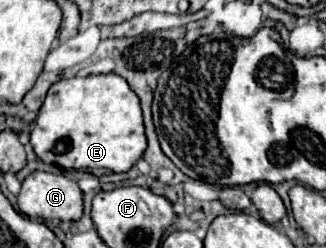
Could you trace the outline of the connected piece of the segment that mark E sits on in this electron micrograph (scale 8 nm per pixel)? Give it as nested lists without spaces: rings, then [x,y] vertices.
[[[117,73],[61,79],[51,85],[31,131],[37,157],[61,169],[93,175],[127,173],[145,153],[147,137],[137,93]]]

